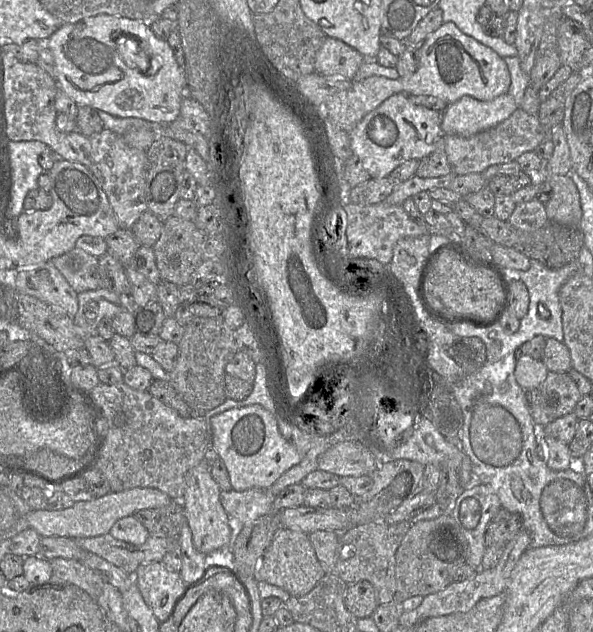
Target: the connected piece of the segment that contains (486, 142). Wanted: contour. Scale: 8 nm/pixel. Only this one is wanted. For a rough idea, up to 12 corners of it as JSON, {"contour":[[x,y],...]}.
{"contour":[[518,107],[498,125],[444,135],[455,175],[516,161],[549,138]]}

